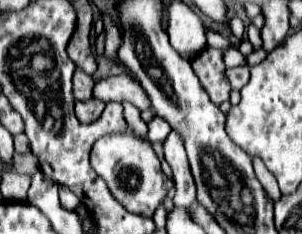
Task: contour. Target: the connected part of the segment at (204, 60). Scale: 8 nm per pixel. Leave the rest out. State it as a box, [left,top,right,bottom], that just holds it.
[192,47,230,105]

